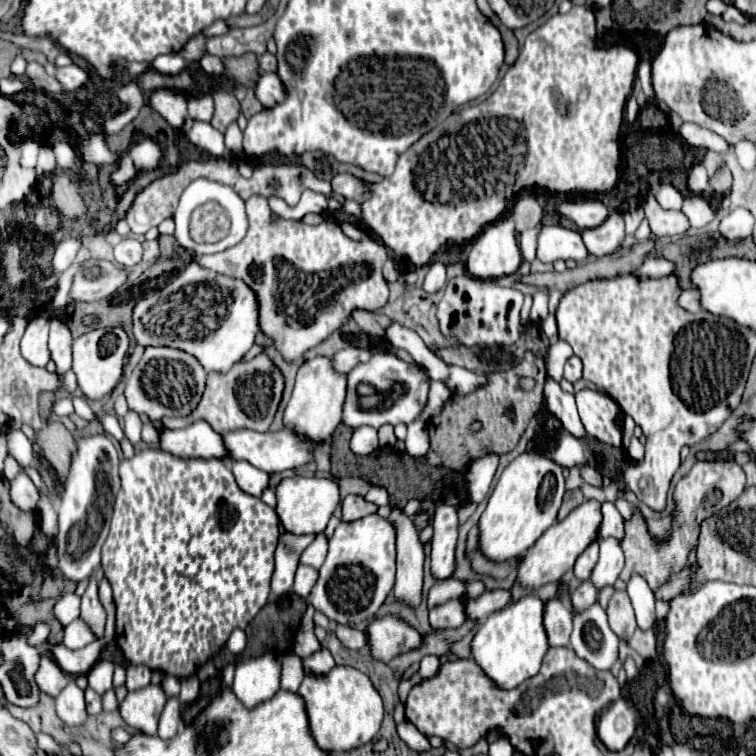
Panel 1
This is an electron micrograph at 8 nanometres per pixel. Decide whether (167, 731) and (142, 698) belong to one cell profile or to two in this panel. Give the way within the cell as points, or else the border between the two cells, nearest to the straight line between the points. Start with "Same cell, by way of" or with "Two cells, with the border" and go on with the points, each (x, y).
Two cells, with the border (156, 736), (156, 734), (158, 733), (159, 719), (161, 713), (163, 712), (164, 706), (168, 701), (168, 698)

